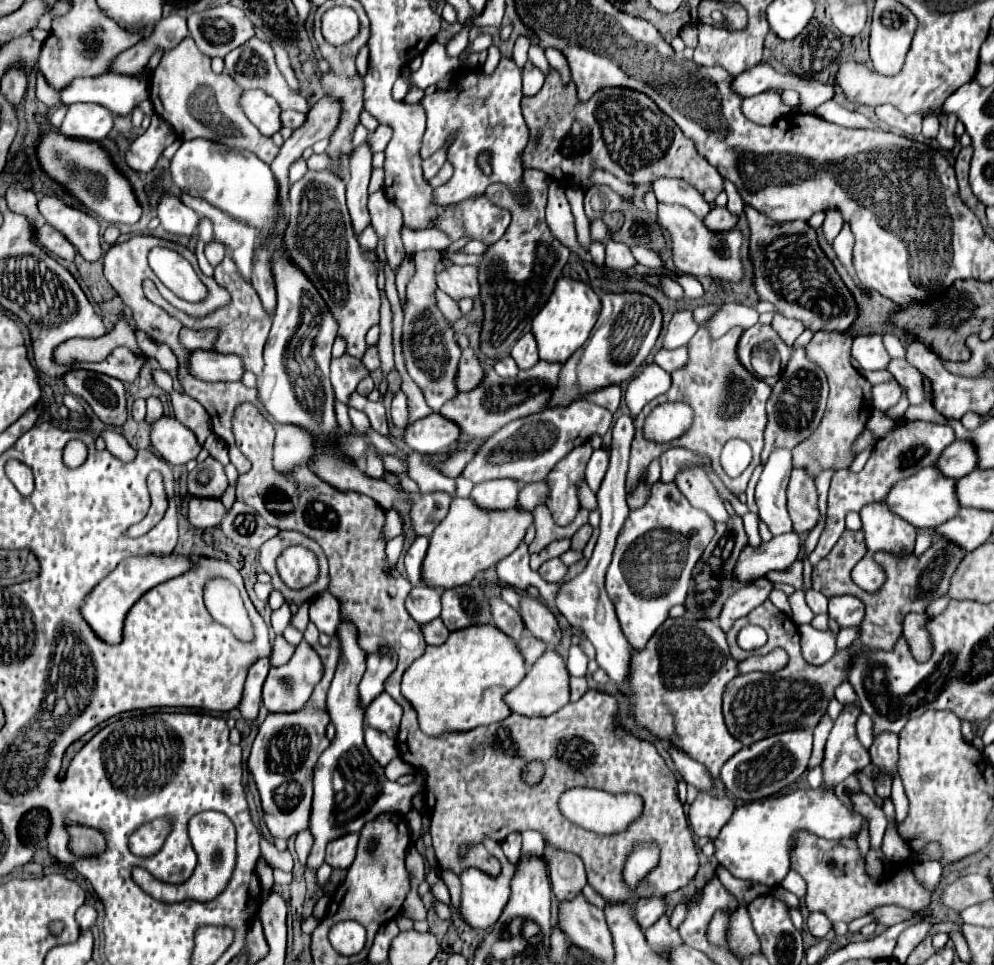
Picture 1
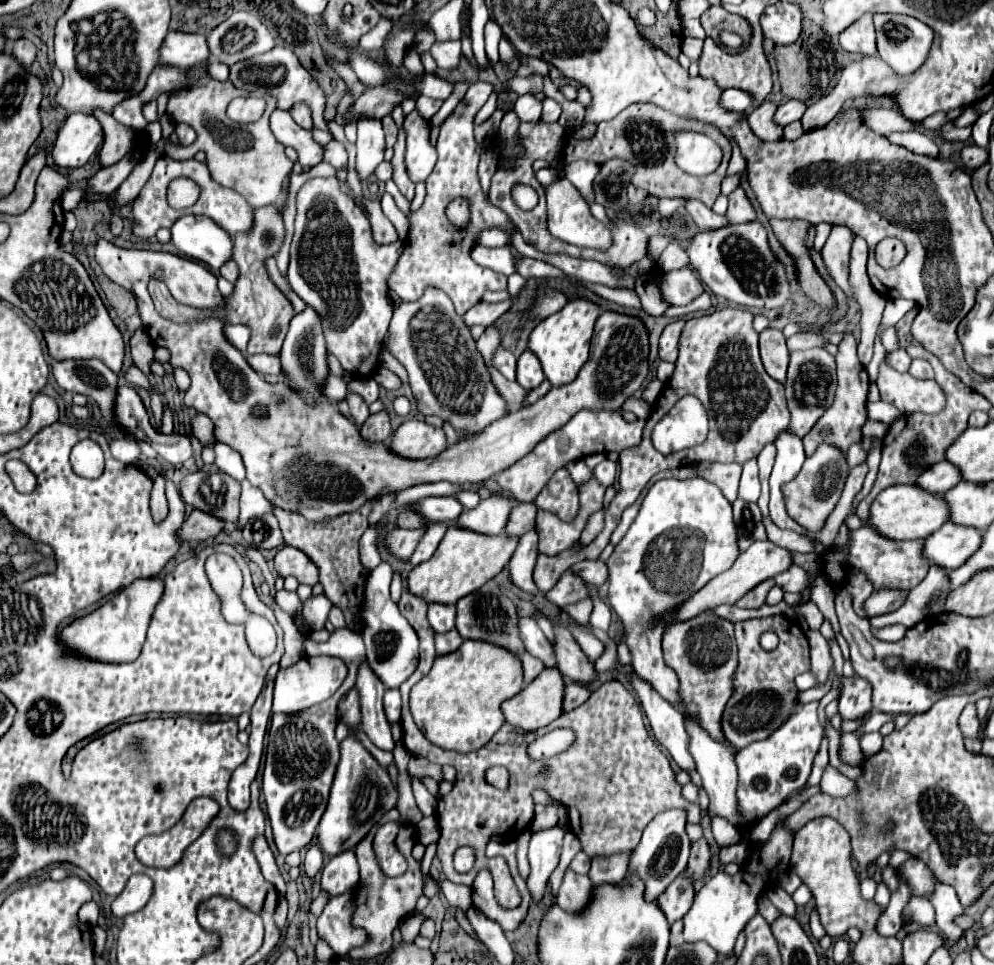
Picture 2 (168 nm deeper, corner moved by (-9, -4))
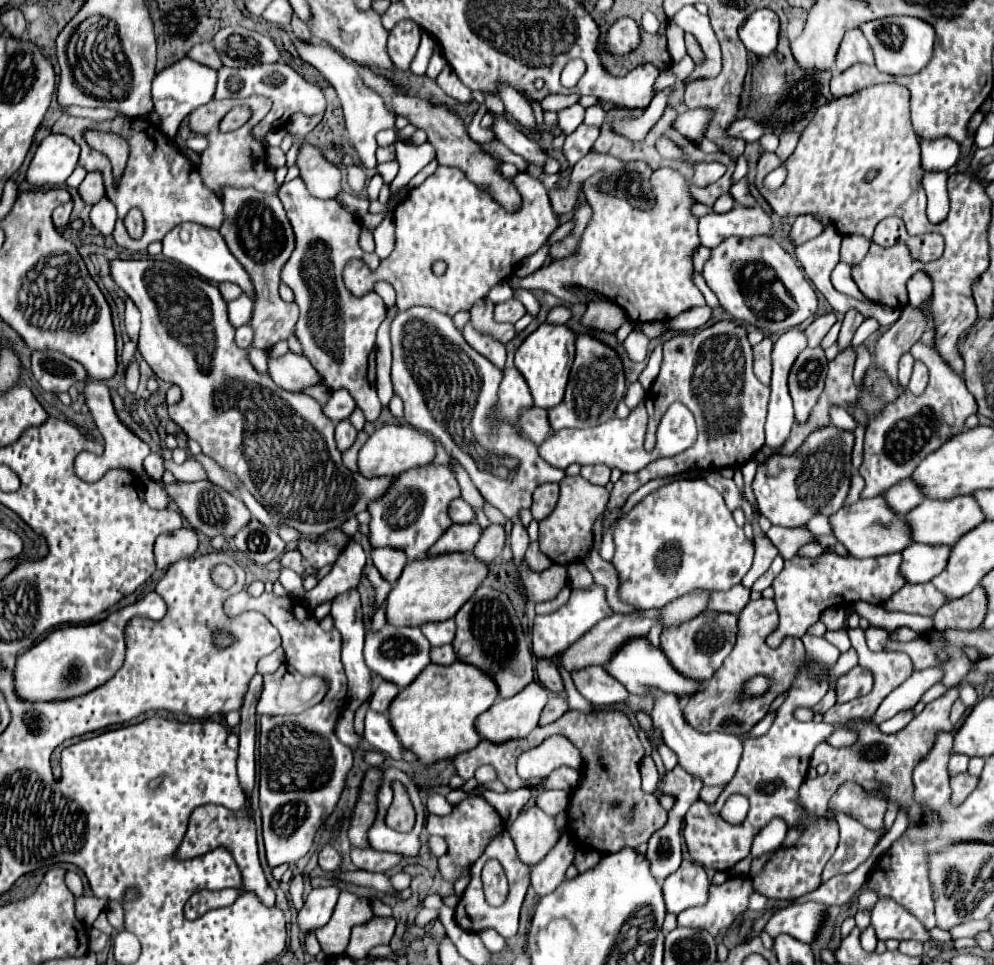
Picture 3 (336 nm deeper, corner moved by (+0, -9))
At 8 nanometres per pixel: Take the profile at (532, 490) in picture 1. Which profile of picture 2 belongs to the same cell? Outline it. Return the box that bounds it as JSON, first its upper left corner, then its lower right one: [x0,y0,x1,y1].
[505,502,537,538]

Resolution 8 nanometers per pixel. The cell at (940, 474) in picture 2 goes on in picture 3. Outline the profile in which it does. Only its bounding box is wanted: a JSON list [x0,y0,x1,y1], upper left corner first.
[886,477,924,513]

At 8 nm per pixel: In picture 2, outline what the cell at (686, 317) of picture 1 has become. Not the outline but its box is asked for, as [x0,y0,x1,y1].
[658,320,685,363]

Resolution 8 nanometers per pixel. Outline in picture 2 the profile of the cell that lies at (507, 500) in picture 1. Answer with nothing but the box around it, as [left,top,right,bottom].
[457,496,513,536]

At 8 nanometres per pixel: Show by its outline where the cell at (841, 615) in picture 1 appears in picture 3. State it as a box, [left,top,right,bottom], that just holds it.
[882,583,946,615]

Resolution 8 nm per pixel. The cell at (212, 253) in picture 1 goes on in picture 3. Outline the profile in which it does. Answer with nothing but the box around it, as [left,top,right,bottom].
[218,281,242,301]

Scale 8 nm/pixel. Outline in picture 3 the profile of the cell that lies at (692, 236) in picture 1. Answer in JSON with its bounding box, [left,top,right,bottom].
[702,237,816,333]

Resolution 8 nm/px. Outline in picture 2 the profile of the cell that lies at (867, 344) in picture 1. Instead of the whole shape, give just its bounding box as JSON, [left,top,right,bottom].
[889,348,911,372]

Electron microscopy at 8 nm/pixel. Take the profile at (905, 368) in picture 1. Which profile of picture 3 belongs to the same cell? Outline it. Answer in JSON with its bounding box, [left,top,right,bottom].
[908,361,928,395]

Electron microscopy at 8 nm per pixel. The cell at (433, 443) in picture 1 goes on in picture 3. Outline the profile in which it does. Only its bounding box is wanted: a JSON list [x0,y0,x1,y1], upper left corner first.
[358,423,436,477]

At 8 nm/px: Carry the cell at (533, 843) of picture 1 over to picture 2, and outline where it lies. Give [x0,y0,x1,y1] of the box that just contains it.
[531,804,559,830]

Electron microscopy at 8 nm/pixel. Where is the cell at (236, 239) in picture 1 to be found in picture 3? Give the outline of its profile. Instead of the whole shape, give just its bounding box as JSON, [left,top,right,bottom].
[52,115,224,251]

